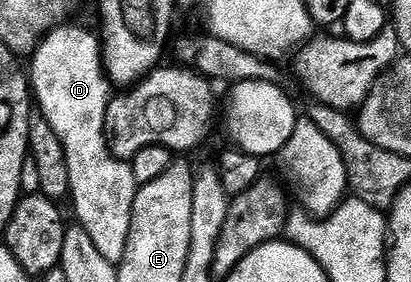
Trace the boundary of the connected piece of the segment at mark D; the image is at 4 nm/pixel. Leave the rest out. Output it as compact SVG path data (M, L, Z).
M62 25L49 32L44 39L37 45L36 51L31 56L31 62L33 62L33 68L28 68L27 75L31 80L31 95L39 106L39 114L43 116L51 125L51 129L55 129L55 137L61 139L61 144L65 150L65 156L67 157L67 173L69 174L69 195L71 200L73 199L73 211L77 214L76 222L83 229L87 229L87 237L91 237L91 245L95 245L95 249L99 249L99 253L103 253L103 257L107 257L107 261L111 261L114 265L120 265L123 261L123 253L127 253L127 237L131 233L131 213L133 212L133 202L137 196L138 183L133 176L132 166L128 162L119 160L114 157L109 148L106 146L105 131L104 131L104 117L107 113L108 105L111 100L111 92L109 93L109 87L111 88L110 80L105 74L105 68L103 66L103 52L101 45L96 34L93 35L89 31L84 31L81 27L69 27L70 25Z

